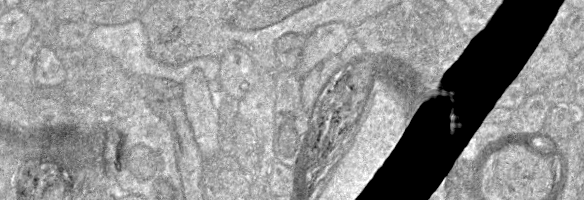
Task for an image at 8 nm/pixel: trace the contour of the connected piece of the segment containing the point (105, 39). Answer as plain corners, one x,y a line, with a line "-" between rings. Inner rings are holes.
140,19
120,25
98,25
94,26
88,38
87,45
98,52
105,52
119,62
122,69
138,79
168,79
182,84
184,80
194,71
201,70
210,84
212,93
220,89
218,76
220,72
220,58
200,57
192,59
180,66
171,66
158,62
150,56
149,40

